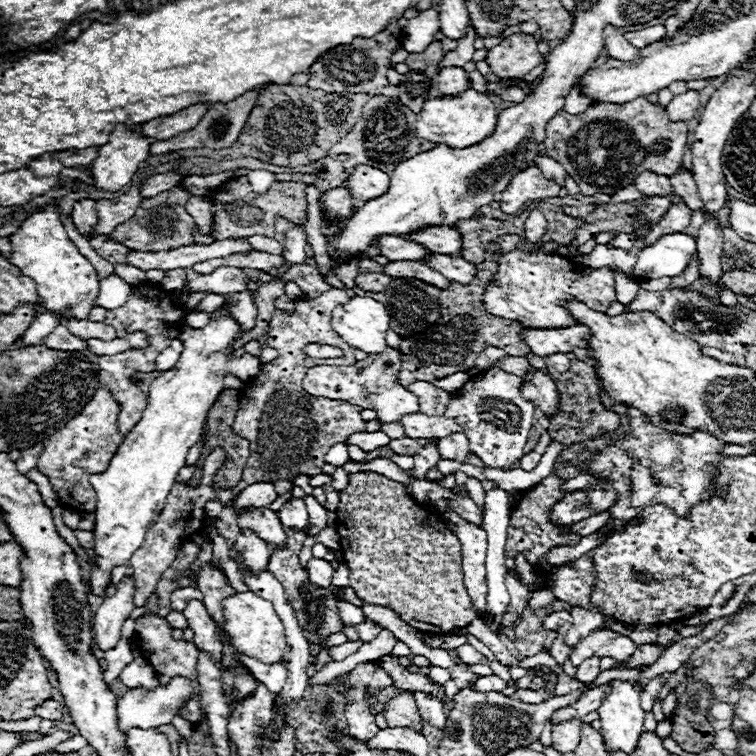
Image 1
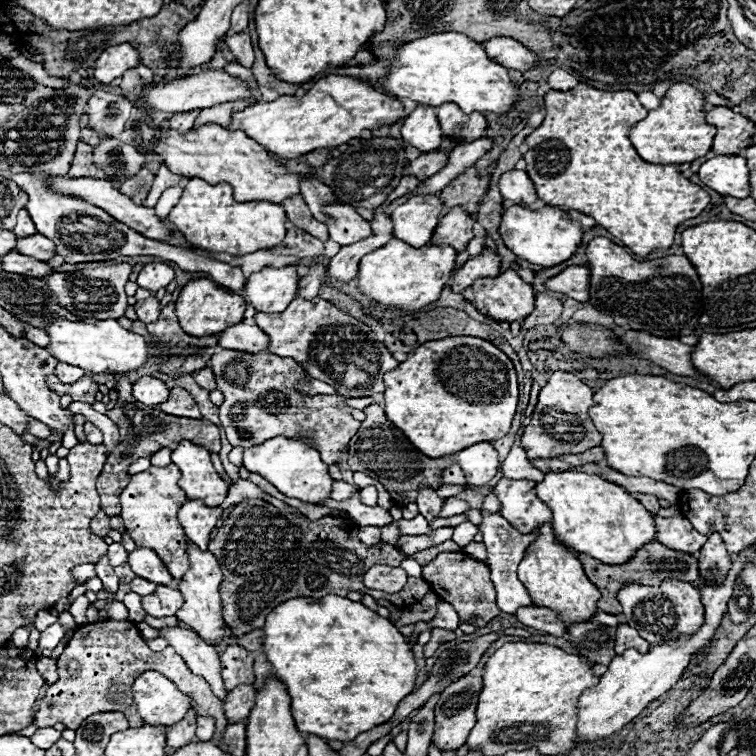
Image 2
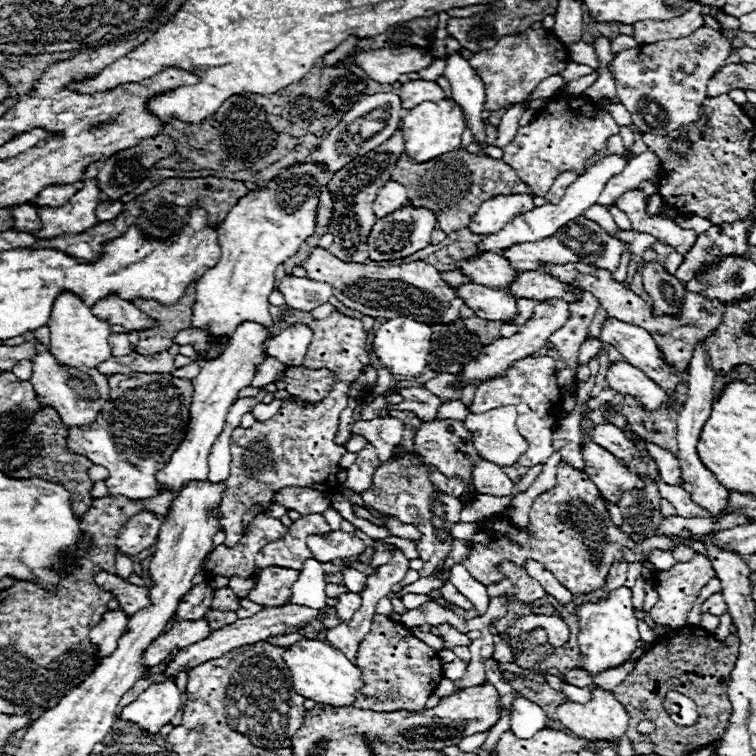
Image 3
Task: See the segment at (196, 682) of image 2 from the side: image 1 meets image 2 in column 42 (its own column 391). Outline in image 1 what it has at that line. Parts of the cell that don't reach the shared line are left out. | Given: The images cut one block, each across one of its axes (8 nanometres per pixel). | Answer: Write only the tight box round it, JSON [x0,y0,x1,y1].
[382,690,422,732]

